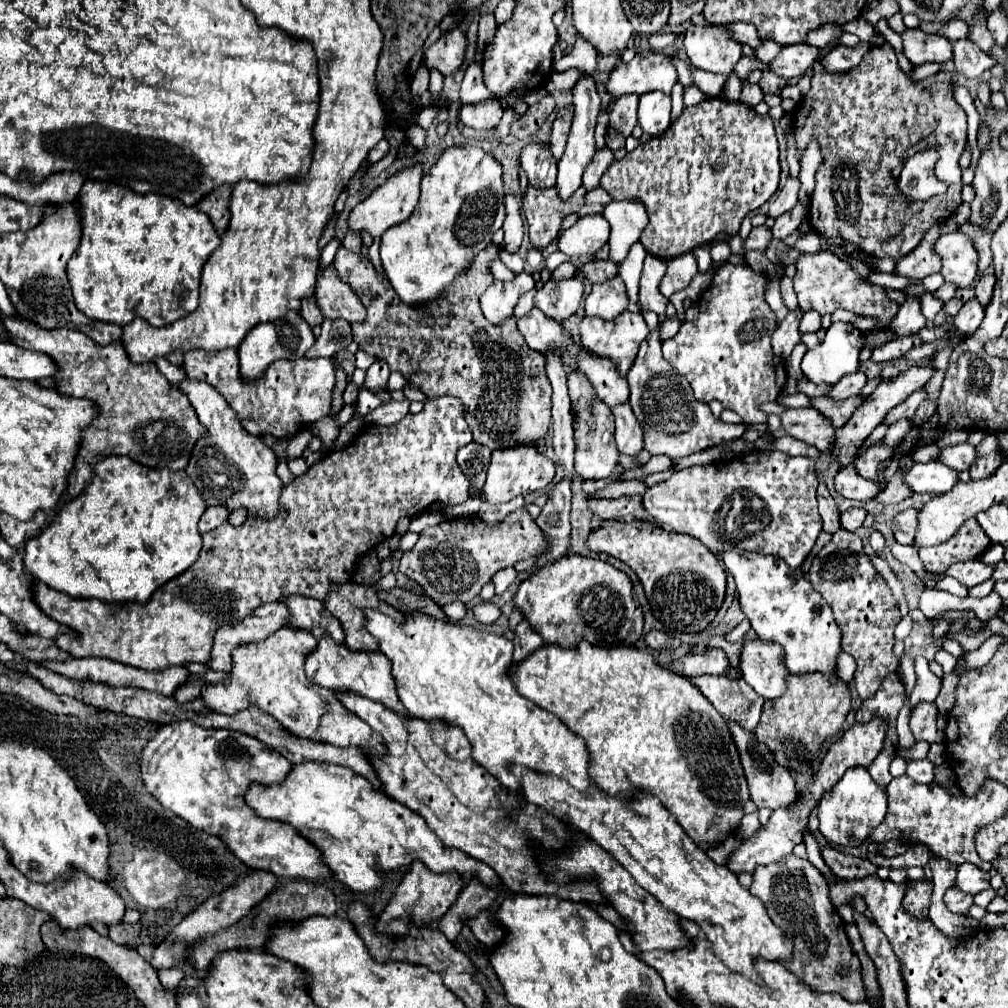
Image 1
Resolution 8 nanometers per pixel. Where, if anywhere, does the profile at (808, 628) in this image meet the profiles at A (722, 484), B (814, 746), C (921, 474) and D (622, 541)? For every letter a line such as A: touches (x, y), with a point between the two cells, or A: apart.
A: touches (761, 553)
B: touches (812, 672)
C: apart
D: touches (721, 562)

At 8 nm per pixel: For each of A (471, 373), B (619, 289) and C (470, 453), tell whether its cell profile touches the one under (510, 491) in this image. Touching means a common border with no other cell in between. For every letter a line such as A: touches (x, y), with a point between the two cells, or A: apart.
A: touches (514, 446)
B: apart
C: touches (487, 470)

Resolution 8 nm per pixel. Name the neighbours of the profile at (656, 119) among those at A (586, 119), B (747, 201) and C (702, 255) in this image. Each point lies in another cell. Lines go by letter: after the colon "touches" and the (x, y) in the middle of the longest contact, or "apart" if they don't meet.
A: apart
B: touches (662, 131)
C: apart

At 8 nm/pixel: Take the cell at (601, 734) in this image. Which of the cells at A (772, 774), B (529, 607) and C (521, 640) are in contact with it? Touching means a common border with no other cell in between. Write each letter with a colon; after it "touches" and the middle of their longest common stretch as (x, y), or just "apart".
A: touches (740, 759)
B: touches (590, 643)
C: touches (528, 655)

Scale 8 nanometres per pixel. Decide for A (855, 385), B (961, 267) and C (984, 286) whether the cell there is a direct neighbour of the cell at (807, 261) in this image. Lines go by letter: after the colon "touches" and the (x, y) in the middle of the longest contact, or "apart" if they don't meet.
A: apart
B: apart
C: apart

